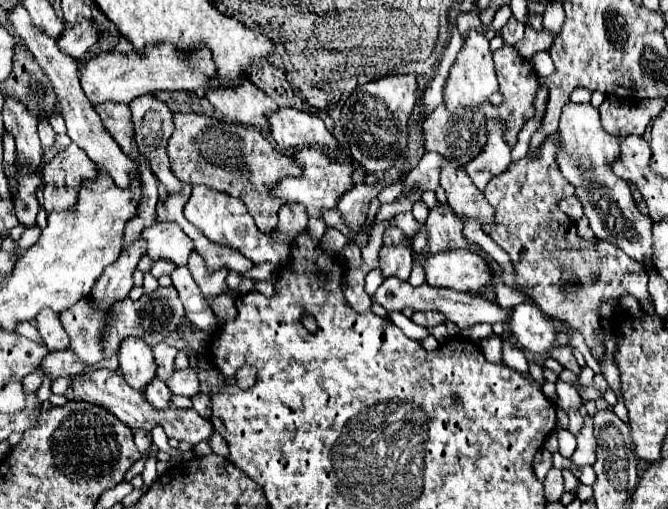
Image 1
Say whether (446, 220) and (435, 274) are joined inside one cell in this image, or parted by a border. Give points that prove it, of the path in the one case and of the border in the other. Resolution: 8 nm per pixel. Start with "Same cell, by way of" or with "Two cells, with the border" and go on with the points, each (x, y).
Two cells, with the border (427, 252), (436, 254), (444, 252), (445, 250), (465, 249), (477, 252), (480, 256), (482, 256), (482, 258), (486, 260)

